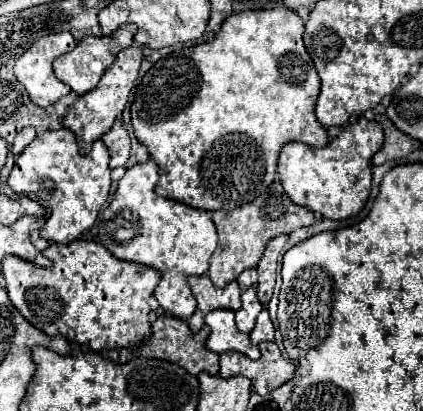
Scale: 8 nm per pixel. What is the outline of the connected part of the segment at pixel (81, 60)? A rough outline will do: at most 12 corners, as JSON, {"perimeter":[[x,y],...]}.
{"perimeter":[[134,23],[112,35],[84,37],[54,61],[54,73],[76,95],[94,89],[132,45]]}

